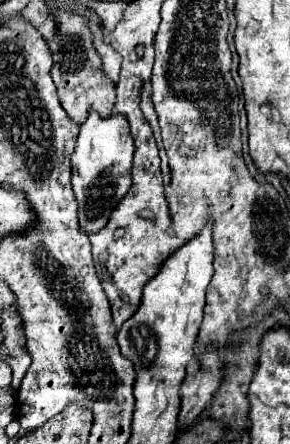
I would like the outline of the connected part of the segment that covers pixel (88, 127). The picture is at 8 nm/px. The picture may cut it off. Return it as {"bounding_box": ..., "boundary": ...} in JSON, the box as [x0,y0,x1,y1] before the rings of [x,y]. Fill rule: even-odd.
{"bounding_box":[70,110,134,234],"boundary":[[[96,110],[82,122],[76,138],[76,148],[70,156],[72,188],[78,200],[78,218],[82,232],[94,234],[102,230],[110,218],[110,212],[126,196],[132,186],[132,156],[134,140],[126,116],[112,114],[102,118]]]}

